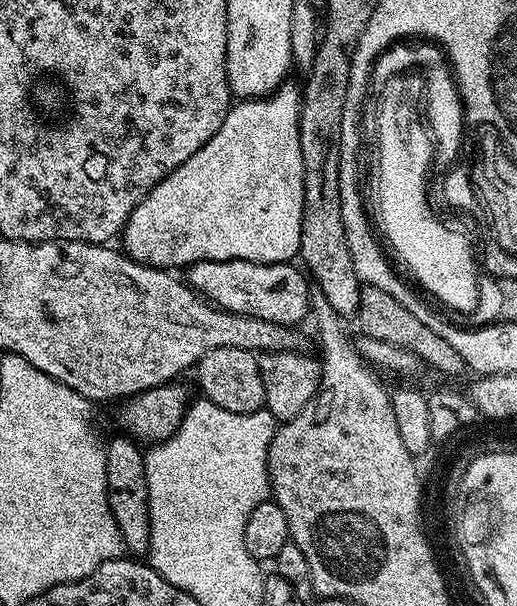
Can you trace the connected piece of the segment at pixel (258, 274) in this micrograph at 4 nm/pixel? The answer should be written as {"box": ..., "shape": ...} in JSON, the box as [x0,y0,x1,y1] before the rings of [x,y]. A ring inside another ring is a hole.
{"box":[186,260,310,326],"shape":[[[203,260],[187,269],[186,280],[193,292],[226,312],[241,312],[243,316],[262,318],[266,322],[296,326],[301,323],[299,320],[307,321],[310,316],[310,280],[296,266],[292,262],[255,264],[249,260]]]}

